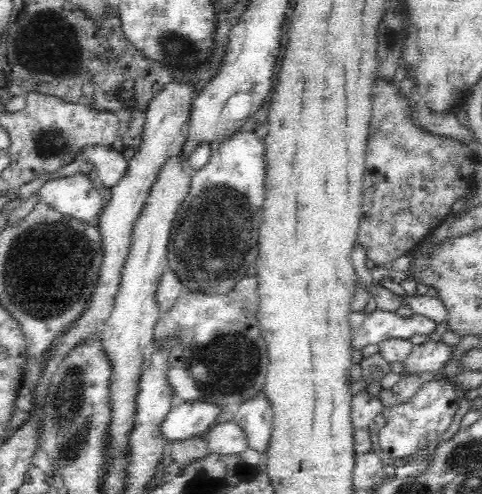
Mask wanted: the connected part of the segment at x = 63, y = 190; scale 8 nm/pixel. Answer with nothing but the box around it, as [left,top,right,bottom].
[38,172,106,223]

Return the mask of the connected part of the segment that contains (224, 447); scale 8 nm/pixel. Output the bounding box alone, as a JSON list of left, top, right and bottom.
[202,418,248,455]

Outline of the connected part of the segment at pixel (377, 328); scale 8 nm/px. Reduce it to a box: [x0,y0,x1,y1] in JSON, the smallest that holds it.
[352,309,436,350]

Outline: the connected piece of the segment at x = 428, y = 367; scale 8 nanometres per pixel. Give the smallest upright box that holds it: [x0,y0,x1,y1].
[404,339,456,374]

